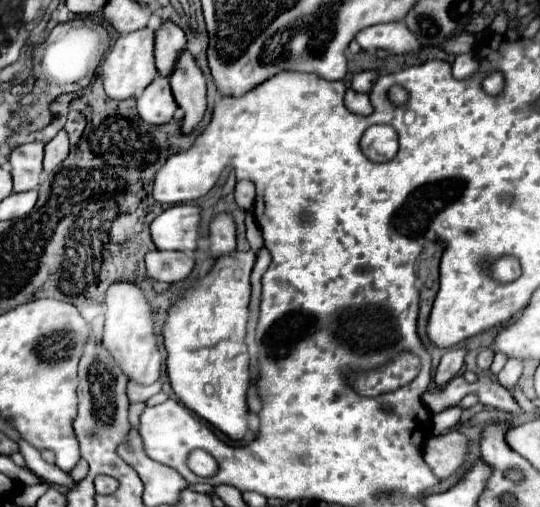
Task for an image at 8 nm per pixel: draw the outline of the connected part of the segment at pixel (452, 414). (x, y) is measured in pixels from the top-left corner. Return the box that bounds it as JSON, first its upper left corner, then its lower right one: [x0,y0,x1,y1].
[433,407,461,423]

